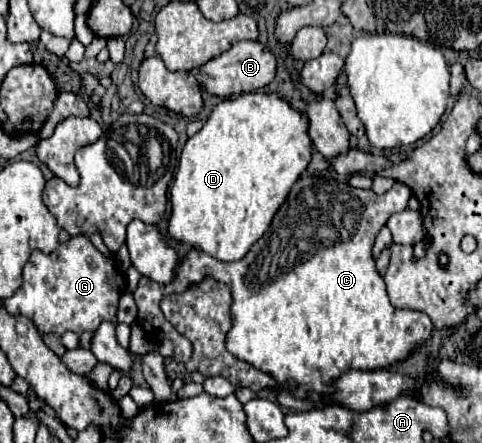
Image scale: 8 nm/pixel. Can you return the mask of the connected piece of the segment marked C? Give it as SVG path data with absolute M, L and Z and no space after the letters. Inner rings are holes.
M301 176L291 188L279 212L275 214L269 230L251 246L245 258L237 262L221 262L195 248L177 266L173 282L157 284L141 276L139 286L133 292L133 298L139 308L137 324L153 342L159 342L163 338L171 340L175 346L177 362L187 362L193 352L191 342L167 322L159 308L159 302L163 296L189 290L189 286L193 286L193 278L201 280L211 276L217 282L227 284L233 294L233 326L227 334L227 350L239 360L245 360L257 370L275 378L277 390L285 390L301 400L307 398L311 392L325 396L335 392L333 382L349 370L381 370L395 362L401 362L409 358L409 354L423 342L431 340L433 322L423 312L399 310L391 306L385 280L375 268L373 244L375 236L389 220L389 214L407 210L409 198L411 190L401 182L395 182L391 190L377 196L373 190L359 190L349 186L347 182L339 182L333 178ZM289 380L293 380L297 388L291 390Z

